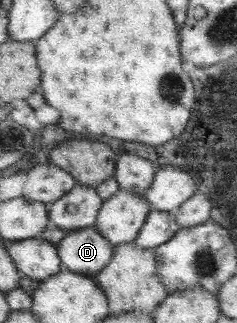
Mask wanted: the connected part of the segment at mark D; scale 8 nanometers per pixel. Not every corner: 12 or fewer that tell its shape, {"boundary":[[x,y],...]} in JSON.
{"boundary":[[94,225],[56,245],[65,269],[96,277],[115,247]]}

